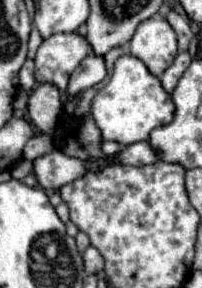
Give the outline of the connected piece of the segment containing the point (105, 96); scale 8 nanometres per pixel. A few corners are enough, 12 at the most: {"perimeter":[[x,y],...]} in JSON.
{"perimeter":[[123,54],[95,94],[103,140],[127,146],[173,120],[173,100]]}

